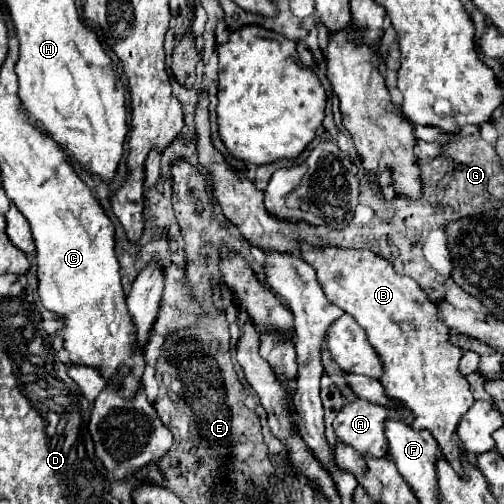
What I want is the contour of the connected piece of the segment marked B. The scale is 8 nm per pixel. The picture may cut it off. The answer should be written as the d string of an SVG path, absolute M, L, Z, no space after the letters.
M307 242L299 244L301 258L309 262L317 270L317 280L323 286L327 300L347 314L351 314L359 326L365 330L369 344L381 356L383 376L381 384L391 398L397 398L405 404L405 408L413 414L411 426L415 430L429 430L433 438L439 442L443 456L449 460L455 472L463 472L459 454L461 446L457 440L457 422L473 404L473 396L469 392L467 380L457 372L457 364L461 358L461 350L449 344L449 328L437 318L435 304L427 298L427 294L417 286L417 282L409 276L397 274L391 262L373 254L371 250L355 250L355 248L339 248L339 246L309 246Z

